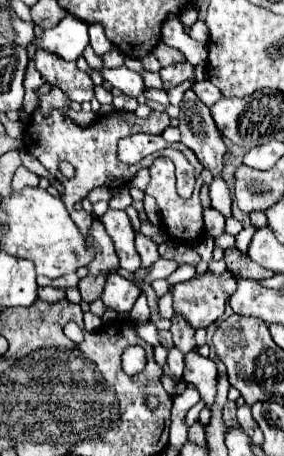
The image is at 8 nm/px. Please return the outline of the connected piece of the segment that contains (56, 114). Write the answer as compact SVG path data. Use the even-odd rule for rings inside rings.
M50 87L50 91L46 95L42 95L38 99L38 109L32 113L30 117L30 125L26 127L26 149L30 155L34 155L50 175L58 177L64 185L64 193L62 193L62 201L66 205L66 209L72 217L72 221L78 225L82 235L88 235L92 217L90 214L84 214L74 208L74 203L82 201L88 191L92 191L94 187L108 187L108 189L122 189L126 187L126 183L143 167L143 164L126 165L122 161L118 161L118 151L114 149L114 139L122 139L128 137L132 133L150 133L150 135L162 135L162 131L170 125L170 117L166 113L150 113L148 119L140 119L130 111L124 111L124 117L118 113L110 113L110 115L102 115L98 121L94 121L88 127L80 127L76 125L70 117L68 117L68 95L64 91L60 91L58 87ZM66 159L76 167L76 175L74 179L66 181L60 171L58 171L58 161Z

